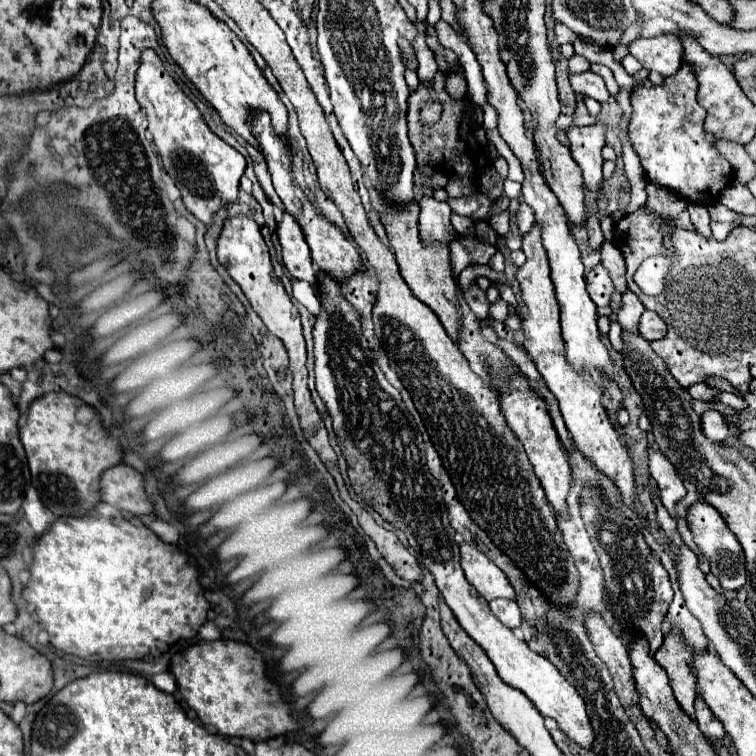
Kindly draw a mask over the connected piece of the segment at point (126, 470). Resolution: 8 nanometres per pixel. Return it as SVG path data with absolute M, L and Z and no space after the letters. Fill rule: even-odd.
M126 464L104 472L102 502L108 502L134 516L154 514L154 502L144 490L144 476Z

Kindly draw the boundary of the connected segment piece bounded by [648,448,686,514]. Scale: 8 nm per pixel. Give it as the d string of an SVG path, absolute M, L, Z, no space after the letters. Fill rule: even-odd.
M648 448L648 462L650 462L650 474L658 482L662 504L668 508L670 514L674 514L676 500L686 496L686 488L682 484L682 478L678 476L672 462L664 454L660 454L652 448Z

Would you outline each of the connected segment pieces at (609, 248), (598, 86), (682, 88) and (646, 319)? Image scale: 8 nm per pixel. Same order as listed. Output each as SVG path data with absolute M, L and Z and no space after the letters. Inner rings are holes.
M604 242L604 244L602 244L600 254L602 254L600 264L608 270L608 274L610 274L612 282L614 282L616 290L620 290L620 292L622 292L622 290L626 288L626 278L624 278L624 274L626 274L624 256L620 254L620 250L616 250L614 242Z
M586 72L586 74L572 74L570 76L570 84L574 88L576 94L584 94L584 96L590 96L598 102L606 102L608 100L608 90L606 90L606 84L604 80L594 74L594 72Z
M682 64L680 72L666 78L662 86L656 88L638 88L632 92L632 120L630 120L630 138L634 144L634 150L638 152L642 160L642 168L646 174L650 174L650 182L656 186L664 186L676 194L680 194L688 202L702 202L706 206L716 204L720 198L720 190L732 182L732 168L730 162L724 160L718 150L714 148L714 136L708 134L702 124L706 118L706 110L696 102L698 82L692 66Z
M644 310L644 314L640 316L640 326L638 328L640 328L640 334L650 342L652 340L660 340L666 334L664 320L652 310Z

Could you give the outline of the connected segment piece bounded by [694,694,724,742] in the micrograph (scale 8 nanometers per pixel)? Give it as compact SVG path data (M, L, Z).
M700 694L696 696L696 722L698 722L698 728L704 732L704 736L710 740L710 742L720 742L722 736L724 736L724 728L722 728L722 722L712 714L712 710L706 706L704 698L700 698Z

